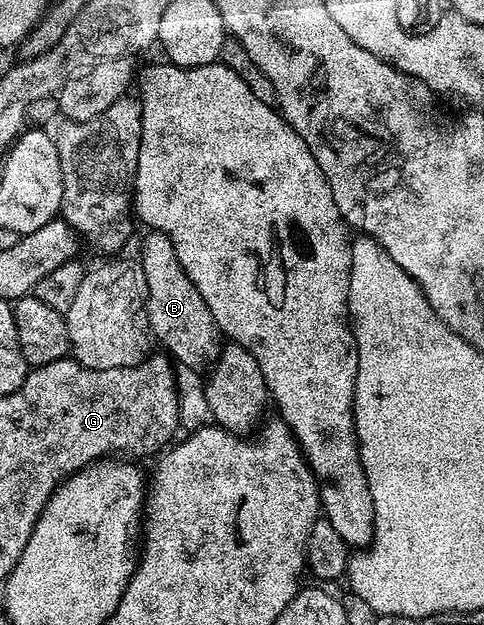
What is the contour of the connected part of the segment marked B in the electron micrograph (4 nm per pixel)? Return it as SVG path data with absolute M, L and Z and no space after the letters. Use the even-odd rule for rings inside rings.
M145 233L144 247L140 250L138 261L149 285L149 328L151 337L164 342L163 349L177 363L184 363L195 368L202 367L204 361L215 359L218 353L216 338L218 331L214 316L210 316L210 308L206 308L206 300L194 288L190 276L182 268L170 240L165 234Z

